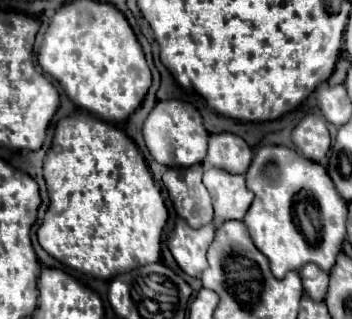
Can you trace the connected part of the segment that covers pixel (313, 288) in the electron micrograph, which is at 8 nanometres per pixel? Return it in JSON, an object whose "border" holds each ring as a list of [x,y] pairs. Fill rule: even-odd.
{"border":[[[307,263],[301,271],[301,281],[303,281],[303,289],[305,293],[313,299],[313,301],[323,301],[325,293],[327,293],[327,285],[329,285],[329,275],[319,269],[315,263]]]}

